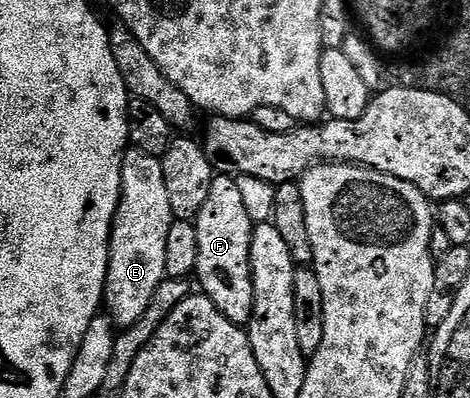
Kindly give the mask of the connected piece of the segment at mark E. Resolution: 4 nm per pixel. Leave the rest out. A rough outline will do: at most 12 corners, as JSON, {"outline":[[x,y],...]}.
{"outline":[[123,154],[103,304],[125,330],[167,277],[160,158]]}

